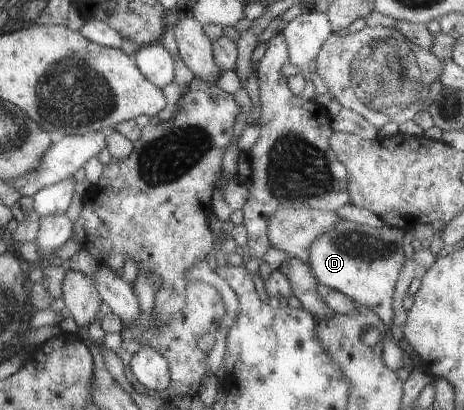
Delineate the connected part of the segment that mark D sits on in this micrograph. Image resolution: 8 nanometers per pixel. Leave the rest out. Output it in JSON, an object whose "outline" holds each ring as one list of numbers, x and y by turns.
{"outline":[[339,221,309,245,309,267,318,284,339,291,357,305,369,307,384,325,392,325,392,297,398,273,404,263,404,232,384,225,373,228,351,221]]}

